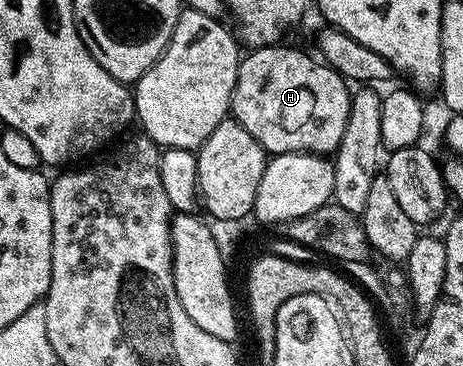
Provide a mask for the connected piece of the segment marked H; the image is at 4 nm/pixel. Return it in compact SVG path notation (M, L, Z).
M279 44L276 46L259 46L251 49L250 54L241 59L238 63L238 75L236 76L236 84L234 85L234 95L230 101L230 109L232 116L244 128L248 128L248 132L252 132L252 136L256 136L256 140L266 149L267 155L273 156L276 154L320 154L323 156L333 155L340 144L340 136L344 136L344 124L348 124L348 112L350 111L350 100L352 97L351 87L348 85L345 78L338 75L338 71L317 57L309 58L302 50L293 50L287 44Z

